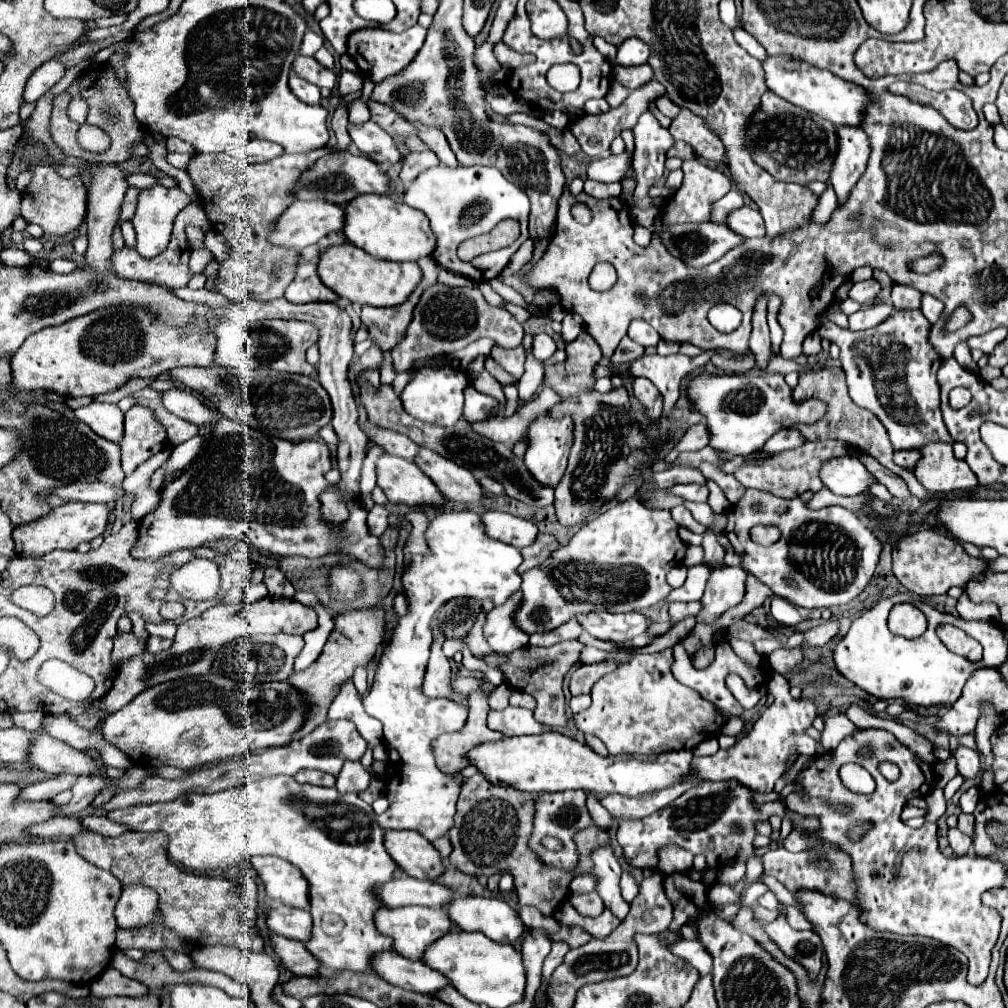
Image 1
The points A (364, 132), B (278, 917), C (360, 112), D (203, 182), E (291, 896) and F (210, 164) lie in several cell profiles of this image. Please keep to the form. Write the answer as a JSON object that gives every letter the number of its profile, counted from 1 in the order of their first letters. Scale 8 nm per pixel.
{"A":1,"B":2,"C":3,"D":4,"E":5,"F":4}

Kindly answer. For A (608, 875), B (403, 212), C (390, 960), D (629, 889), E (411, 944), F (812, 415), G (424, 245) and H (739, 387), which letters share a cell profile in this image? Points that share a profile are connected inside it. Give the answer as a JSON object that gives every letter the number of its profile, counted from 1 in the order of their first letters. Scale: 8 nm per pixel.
{"A":1,"B":2,"C":3,"D":4,"E":5,"F":6,"G":2,"H":6}

